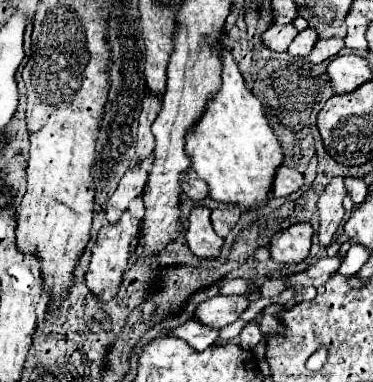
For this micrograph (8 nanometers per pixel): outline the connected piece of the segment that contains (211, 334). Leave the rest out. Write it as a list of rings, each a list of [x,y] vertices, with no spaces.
[[[191,319],[191,321],[185,321],[185,323],[177,325],[175,329],[163,329],[163,335],[169,335],[169,337],[175,335],[177,339],[183,339],[193,349],[199,351],[199,349],[207,349],[209,345],[213,345],[217,341],[219,331]]]

